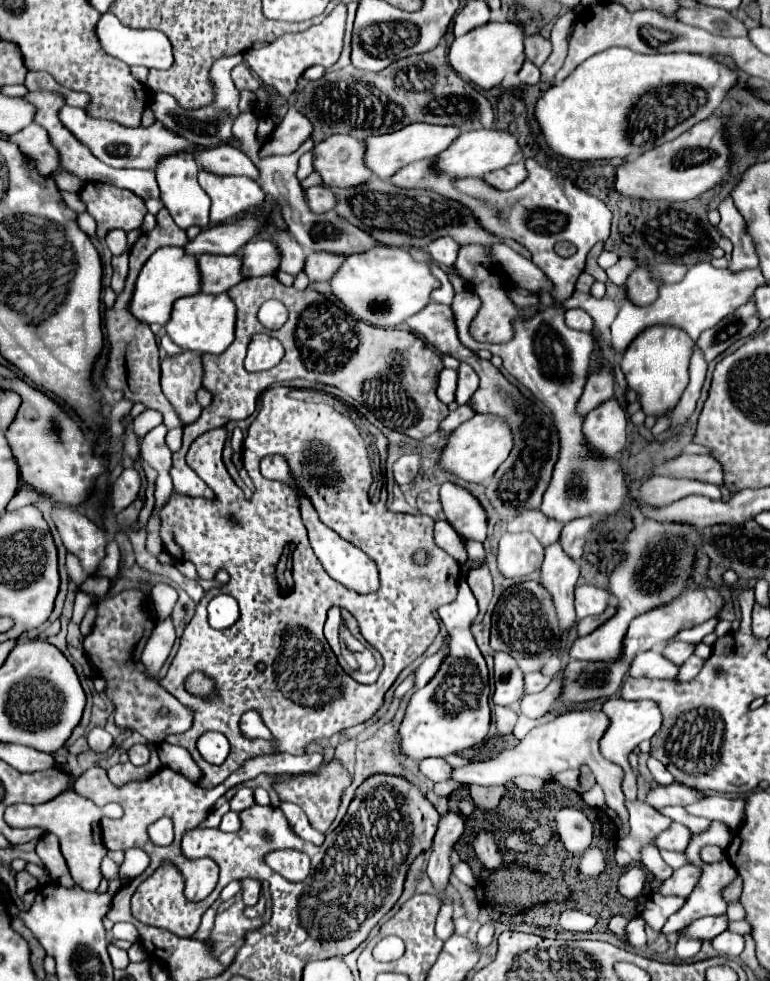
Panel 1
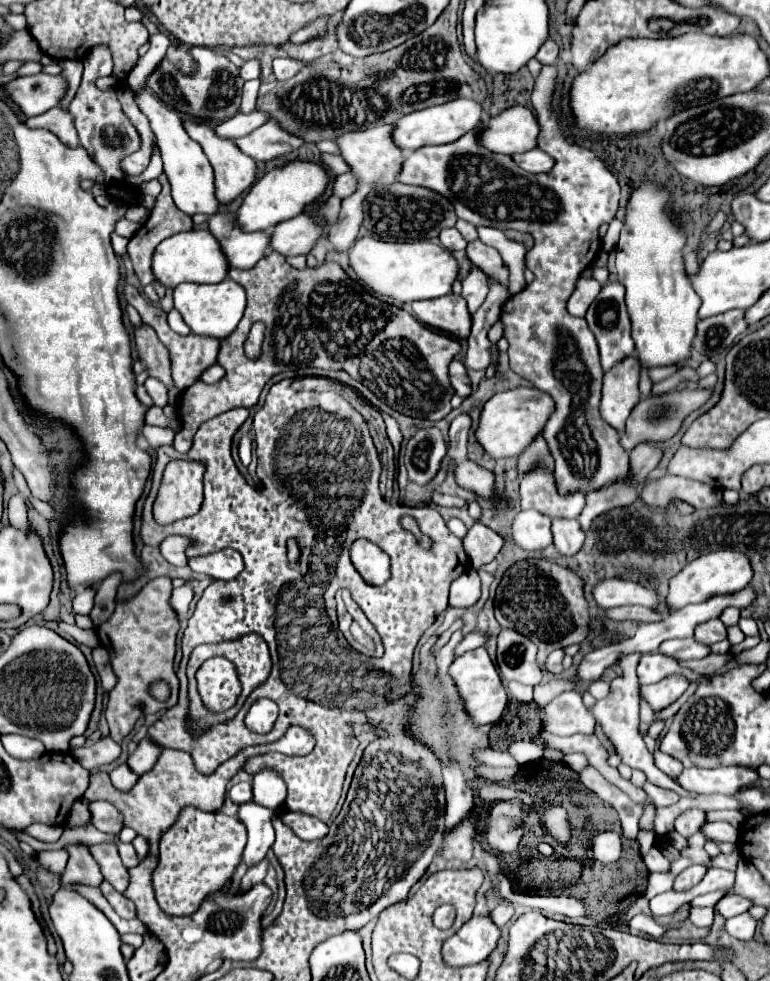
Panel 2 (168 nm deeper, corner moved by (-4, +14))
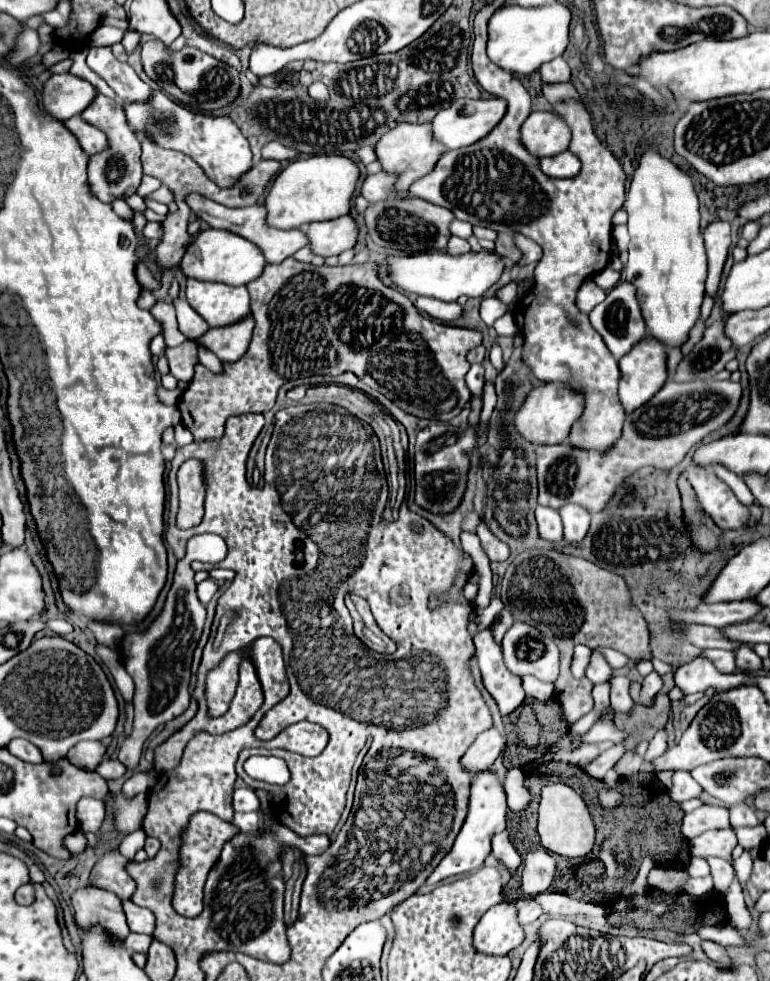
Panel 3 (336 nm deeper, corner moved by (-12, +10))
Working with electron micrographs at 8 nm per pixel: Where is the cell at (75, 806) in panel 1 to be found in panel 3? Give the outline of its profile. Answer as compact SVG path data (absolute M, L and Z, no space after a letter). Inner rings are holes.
M86 886L72 894L72 906L76 914L76 924L80 928L100 926L112 938L124 942L130 934L126 916L122 910L122 900L108 890Z

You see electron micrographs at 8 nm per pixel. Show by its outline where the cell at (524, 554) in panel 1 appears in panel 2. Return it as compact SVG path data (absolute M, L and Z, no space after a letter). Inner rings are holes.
M520 512L512 522L512 538L516 546L540 552L552 544L552 532L550 532L550 518L540 512Z

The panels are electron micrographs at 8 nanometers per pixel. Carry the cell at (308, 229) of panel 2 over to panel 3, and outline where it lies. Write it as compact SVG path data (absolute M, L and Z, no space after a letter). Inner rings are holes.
M350 214L328 222L312 222L304 232L308 232L312 252L320 256L338 256L358 242L358 224Z

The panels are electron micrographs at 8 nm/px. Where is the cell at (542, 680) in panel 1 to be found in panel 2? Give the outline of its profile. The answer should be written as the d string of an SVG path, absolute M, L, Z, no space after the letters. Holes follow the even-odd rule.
M554 650L548 658L546 658L546 662L544 662L544 670L546 672L550 672L550 674L562 674L562 656L564 656L564 652L562 650Z

